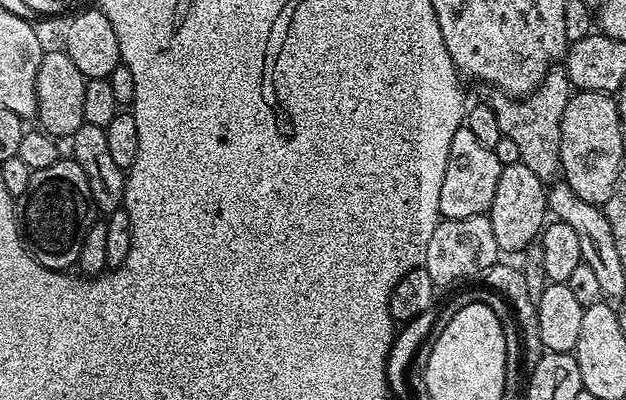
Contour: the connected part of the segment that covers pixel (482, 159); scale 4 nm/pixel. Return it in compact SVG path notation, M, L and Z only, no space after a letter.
M467 125L460 126L449 140L449 160L445 164L445 180L441 180L439 213L443 218L465 220L469 216L481 216L490 211L493 192L497 192L497 180L501 180L503 165L497 160L494 150L485 148Z

